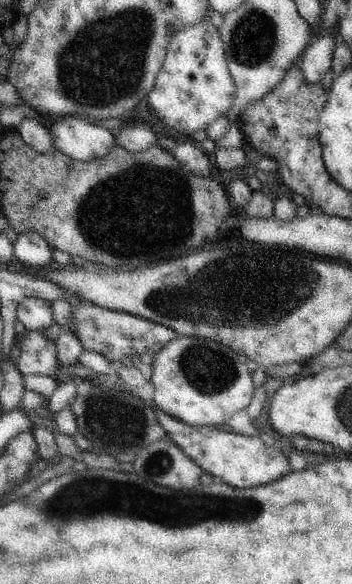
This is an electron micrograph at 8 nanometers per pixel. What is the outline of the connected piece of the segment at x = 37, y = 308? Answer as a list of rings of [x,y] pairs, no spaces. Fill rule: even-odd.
[[[37,297],[24,298],[17,307],[17,318],[27,331],[46,331],[54,322],[50,304]]]

